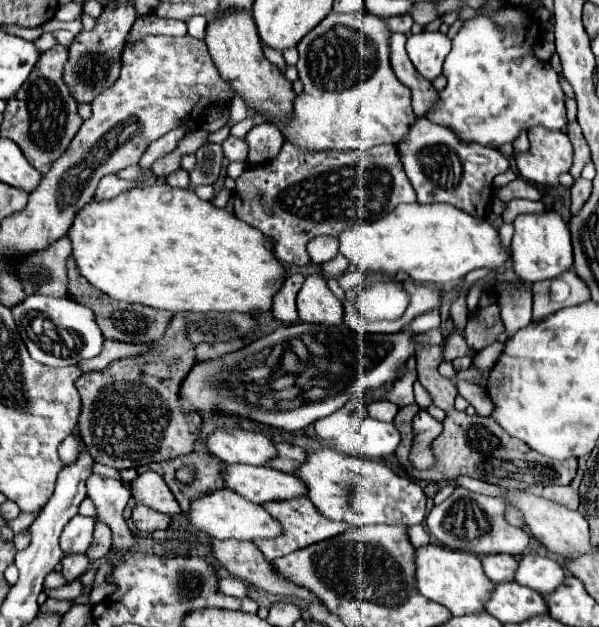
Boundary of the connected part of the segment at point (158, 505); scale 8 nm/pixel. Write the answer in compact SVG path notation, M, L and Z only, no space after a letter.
M145 472L139 478L131 480L129 490L131 490L131 498L137 504L145 504L157 512L171 516L181 510L175 496L171 494L167 484L163 482L163 478L155 472Z

